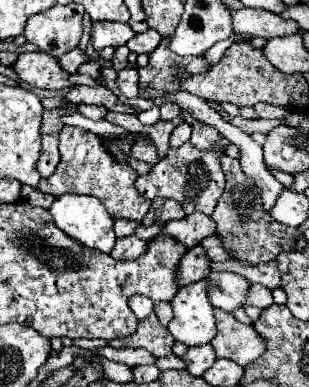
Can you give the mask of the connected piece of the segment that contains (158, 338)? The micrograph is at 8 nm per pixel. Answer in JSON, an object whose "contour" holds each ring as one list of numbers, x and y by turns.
{"contour":[[150,314,146,320,138,322,138,328,132,336,124,338,124,340,112,340,108,342,110,346,142,346,142,344,174,344,172,334,168,332,168,328,164,328,156,314]]}

